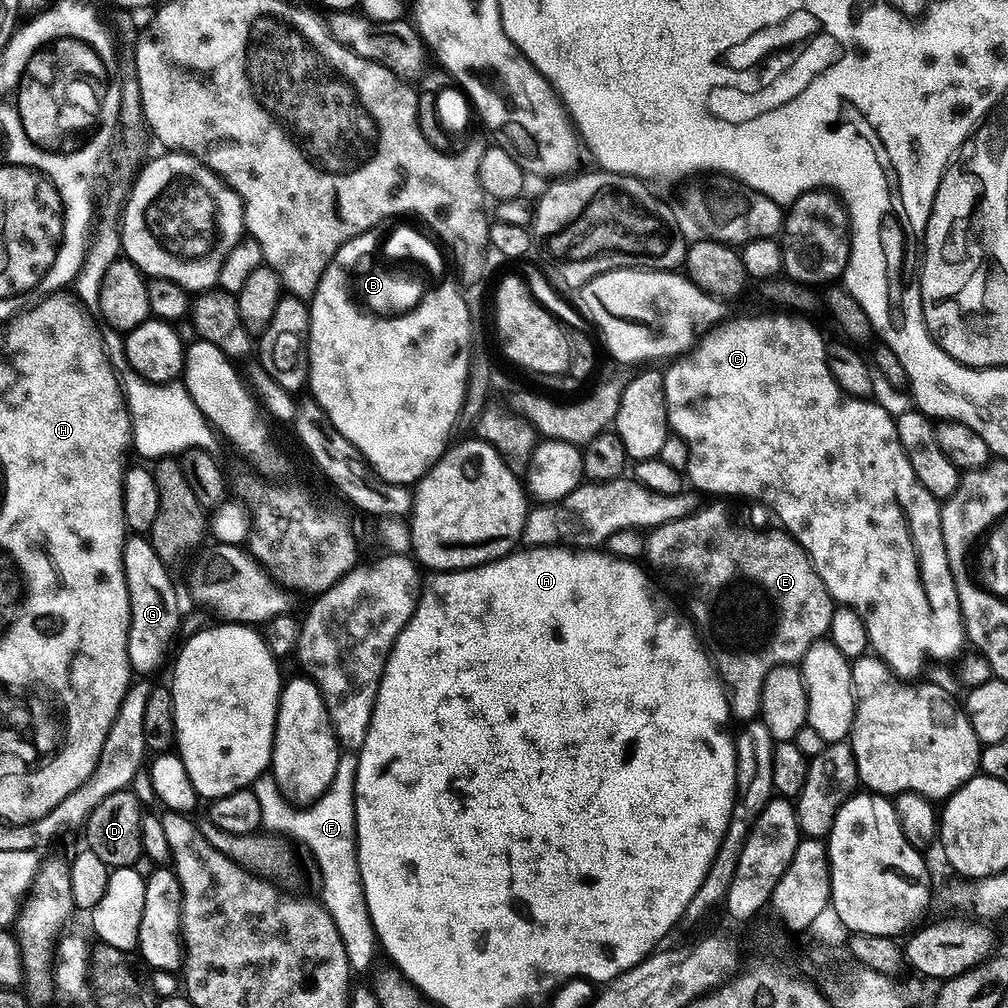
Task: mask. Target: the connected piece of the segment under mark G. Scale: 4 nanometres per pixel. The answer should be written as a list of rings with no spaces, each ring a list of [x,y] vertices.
[[[132,534],[124,541],[124,577],[130,598],[130,630],[128,631],[128,657],[133,673],[148,676],[164,664],[173,651],[172,639],[180,628],[180,604],[176,601],[176,588],[172,585],[169,565],[154,550],[151,539],[144,534]]]

